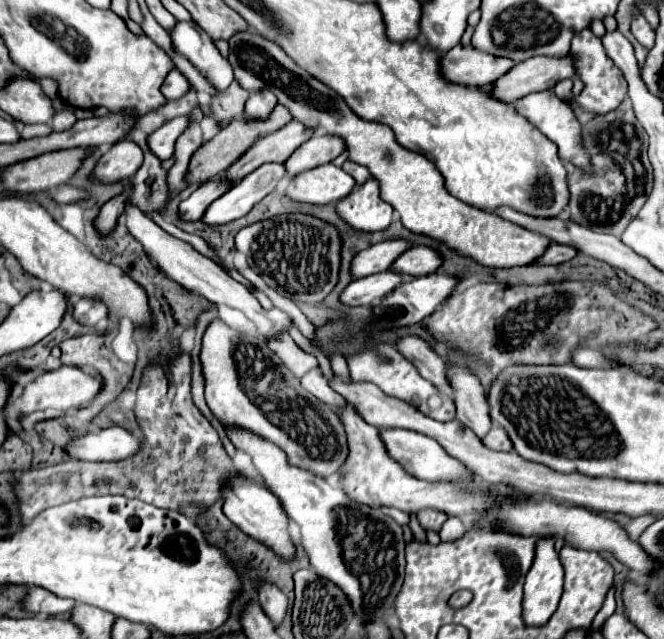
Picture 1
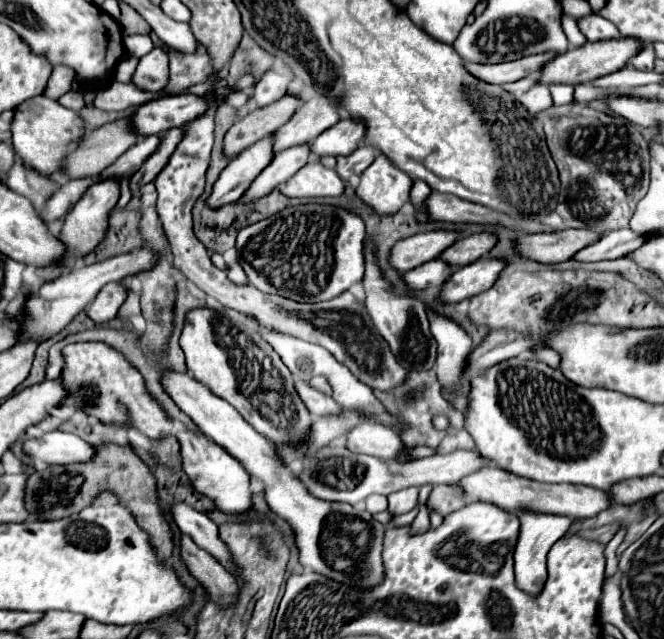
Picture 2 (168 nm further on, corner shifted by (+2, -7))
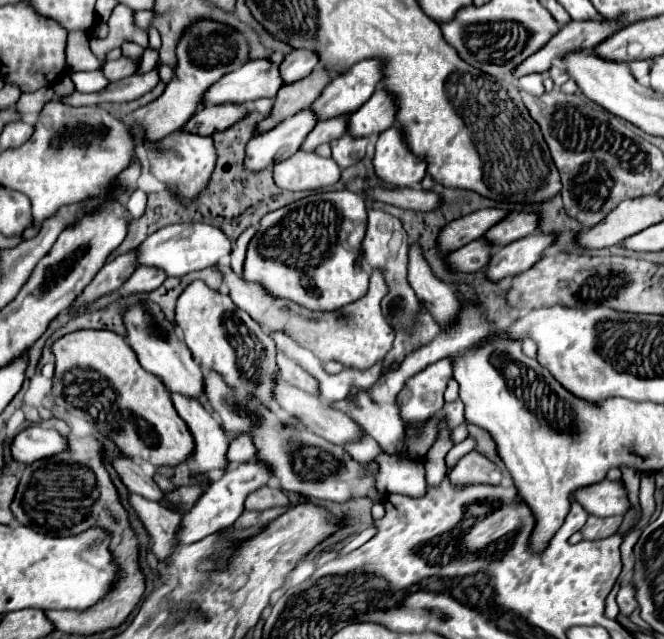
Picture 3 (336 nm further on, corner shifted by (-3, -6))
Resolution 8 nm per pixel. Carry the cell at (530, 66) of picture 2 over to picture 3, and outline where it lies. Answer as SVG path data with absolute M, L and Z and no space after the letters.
M590 19L590 21L570 21L560 27L560 31L546 43L538 53L530 55L522 67L518 67L516 77L524 73L546 73L554 59L560 59L566 51L574 49L594 49L604 39L608 39L614 31L624 27L618 19Z

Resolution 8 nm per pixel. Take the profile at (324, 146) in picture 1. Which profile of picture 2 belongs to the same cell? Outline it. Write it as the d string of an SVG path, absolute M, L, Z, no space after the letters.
M339 120L335 126L325 130L311 142L313 156L345 156L351 154L359 142L363 140L365 128L361 122L353 120Z

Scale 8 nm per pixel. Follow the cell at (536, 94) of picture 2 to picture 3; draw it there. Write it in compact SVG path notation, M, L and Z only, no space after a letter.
M528 73L528 75L522 75L522 77L518 79L520 87L522 87L524 91L532 93L532 95L542 95L542 93L544 93L542 81L544 81L544 77L542 77L540 73Z

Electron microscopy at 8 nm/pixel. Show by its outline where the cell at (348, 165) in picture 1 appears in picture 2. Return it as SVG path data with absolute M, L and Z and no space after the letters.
M361 146L355 152L351 152L349 156L337 156L337 168L335 172L347 182L353 176L361 176L365 172L365 168L369 168L369 164L373 164L373 160L377 158L377 150L371 146Z

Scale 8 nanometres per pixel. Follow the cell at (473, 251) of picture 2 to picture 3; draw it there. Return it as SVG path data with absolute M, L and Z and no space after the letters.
M514 211L506 219L502 219L498 225L494 225L486 233L486 239L494 247L506 245L510 241L522 239L522 237L534 233L538 229L538 223L540 223L540 215L538 213L532 213L532 211Z

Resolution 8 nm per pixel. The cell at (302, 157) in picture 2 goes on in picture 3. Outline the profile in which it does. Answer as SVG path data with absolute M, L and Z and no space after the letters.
M350 113L348 115L338 115L334 119L320 121L314 127L314 131L306 137L306 141L302 143L302 149L304 151L314 151L320 143L330 143L330 141L342 137L348 129L348 117L350 117Z

